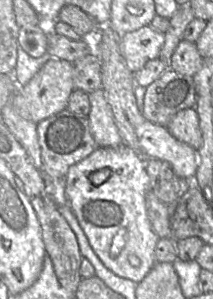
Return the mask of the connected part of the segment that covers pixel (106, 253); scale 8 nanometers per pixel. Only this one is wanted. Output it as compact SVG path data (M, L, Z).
M124 144L98 147L89 156L69 167L65 177L65 193L73 214L101 262L119 277L141 282L156 264L155 247L160 237L152 229L147 213L147 194L151 190L146 171L146 158Z

